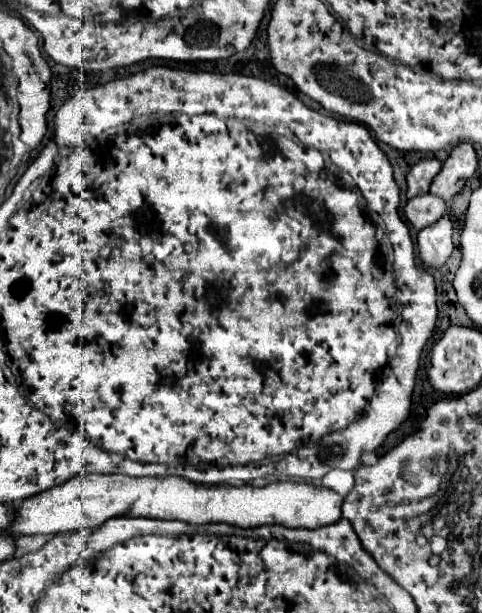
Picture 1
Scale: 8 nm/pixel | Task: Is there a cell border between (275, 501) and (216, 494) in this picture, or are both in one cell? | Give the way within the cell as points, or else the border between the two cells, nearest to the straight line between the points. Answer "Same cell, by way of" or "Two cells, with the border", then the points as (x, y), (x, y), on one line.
Same cell, by way of (226, 494)

